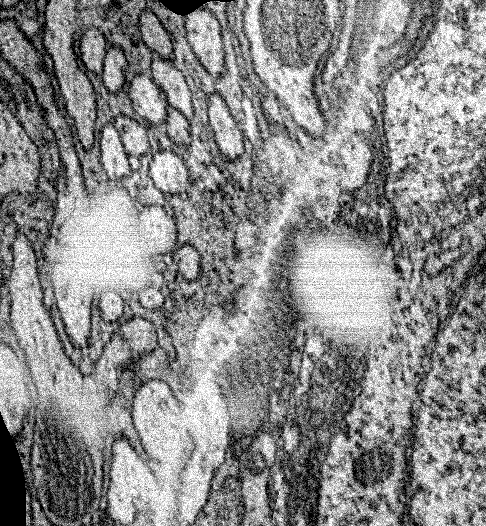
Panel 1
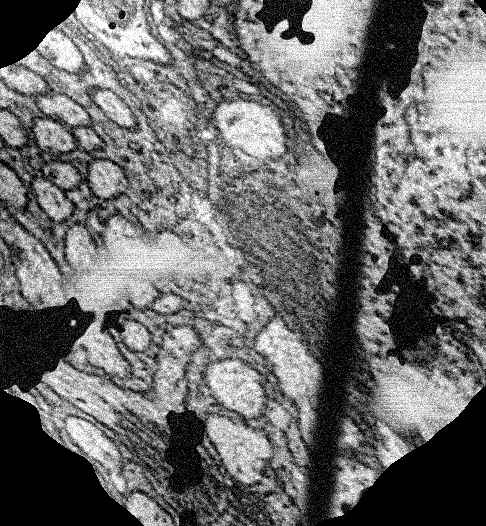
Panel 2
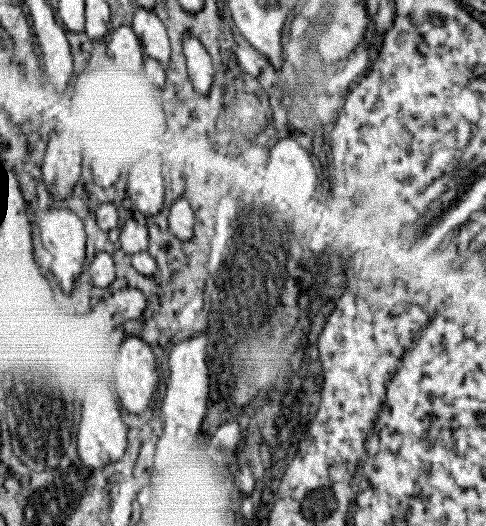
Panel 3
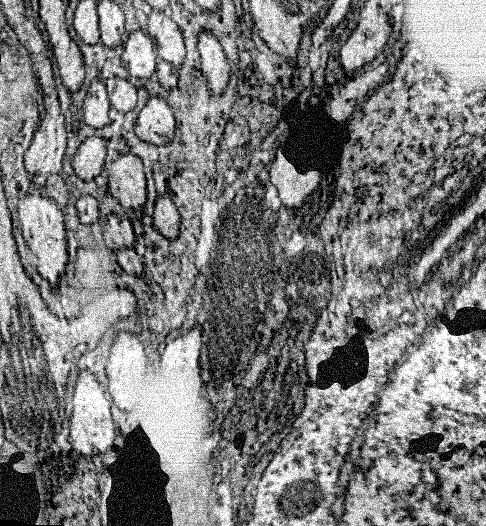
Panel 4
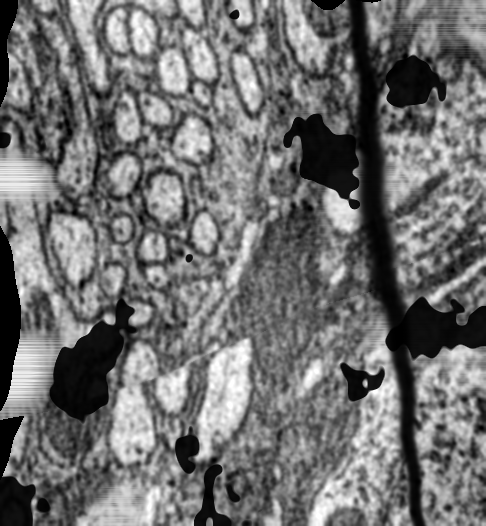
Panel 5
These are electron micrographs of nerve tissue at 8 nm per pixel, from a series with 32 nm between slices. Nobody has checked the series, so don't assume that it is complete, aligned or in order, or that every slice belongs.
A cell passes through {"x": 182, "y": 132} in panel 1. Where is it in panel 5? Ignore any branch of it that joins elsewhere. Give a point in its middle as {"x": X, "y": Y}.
{"x": 203, "y": 96}

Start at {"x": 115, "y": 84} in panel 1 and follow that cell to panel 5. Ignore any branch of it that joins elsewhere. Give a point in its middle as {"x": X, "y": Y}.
{"x": 144, "y": 29}

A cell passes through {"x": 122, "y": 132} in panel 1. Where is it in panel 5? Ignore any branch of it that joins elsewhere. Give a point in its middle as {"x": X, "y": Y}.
{"x": 155, "y": 110}

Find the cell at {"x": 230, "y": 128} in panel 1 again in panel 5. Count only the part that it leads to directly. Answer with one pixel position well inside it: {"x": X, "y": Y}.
{"x": 246, "y": 76}

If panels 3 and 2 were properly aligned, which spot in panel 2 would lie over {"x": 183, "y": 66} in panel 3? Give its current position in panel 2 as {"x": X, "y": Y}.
{"x": 100, "y": 114}

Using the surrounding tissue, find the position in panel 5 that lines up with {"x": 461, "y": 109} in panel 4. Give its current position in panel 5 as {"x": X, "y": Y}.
{"x": 442, "y": 155}

